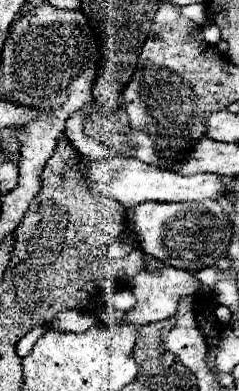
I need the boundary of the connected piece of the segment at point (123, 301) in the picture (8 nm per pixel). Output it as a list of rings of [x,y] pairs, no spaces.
[[[129,289],[119,291],[119,293],[113,297],[113,305],[115,305],[117,309],[121,309],[121,311],[131,309],[131,307],[133,307],[133,293],[131,293]]]

